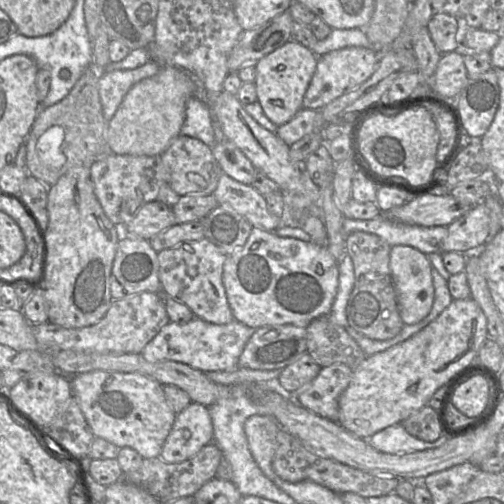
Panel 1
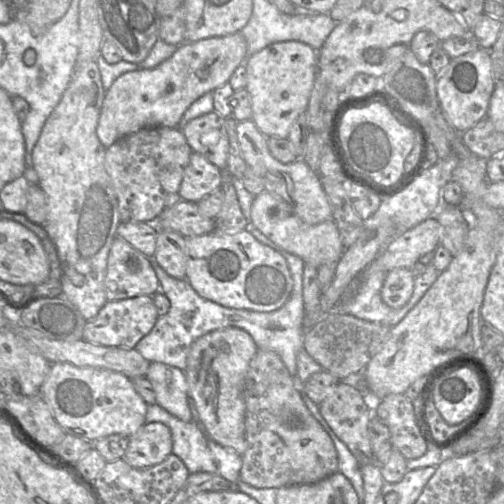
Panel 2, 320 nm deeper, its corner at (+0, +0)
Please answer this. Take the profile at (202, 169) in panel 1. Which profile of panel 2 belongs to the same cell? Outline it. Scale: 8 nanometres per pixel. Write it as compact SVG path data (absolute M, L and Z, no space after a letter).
M192 152L178 190L181 200L198 203L219 189L222 171L203 155Z

